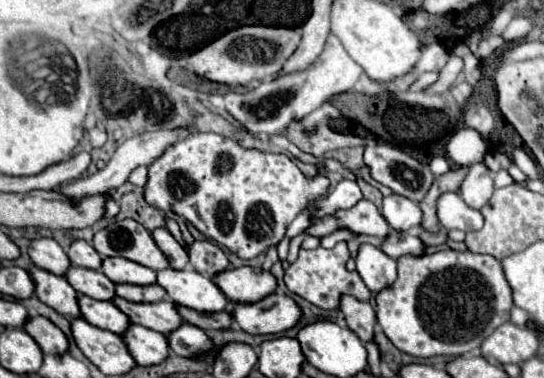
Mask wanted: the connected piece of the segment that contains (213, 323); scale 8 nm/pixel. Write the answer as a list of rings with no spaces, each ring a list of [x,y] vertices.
[[[175,305],[175,307],[177,307],[177,311],[181,311],[181,317],[185,319],[185,323],[191,323],[201,329],[227,329],[231,325],[229,309],[219,311],[219,313],[199,313],[189,307],[181,307],[181,305]]]

